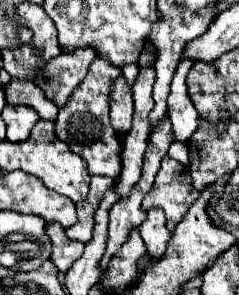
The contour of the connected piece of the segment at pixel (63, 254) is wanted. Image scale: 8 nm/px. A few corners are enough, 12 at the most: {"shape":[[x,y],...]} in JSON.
{"shape":[[59,223],[45,227],[51,261],[65,273],[81,257],[83,243],[67,239]]}

